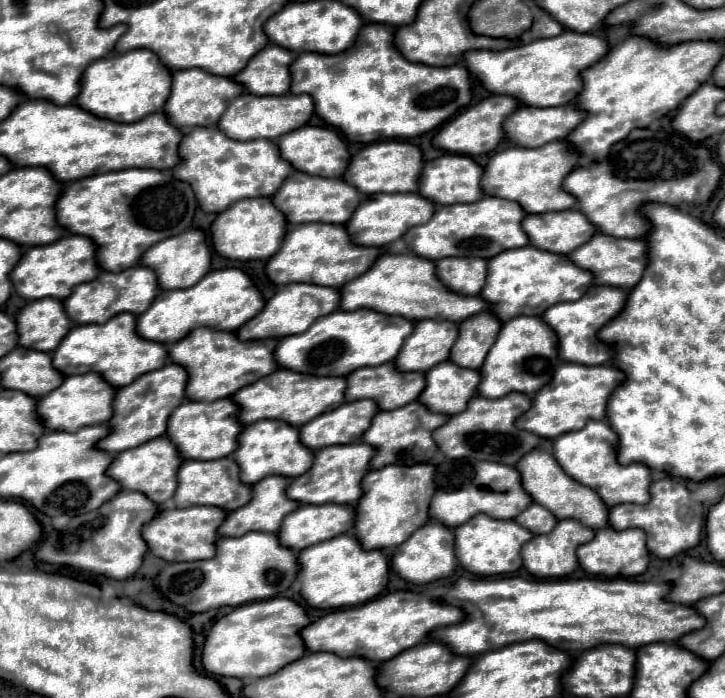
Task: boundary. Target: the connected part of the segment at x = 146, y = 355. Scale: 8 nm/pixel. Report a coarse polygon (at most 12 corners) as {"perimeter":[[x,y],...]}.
{"perimeter":[[135,314],[73,326],[53,352],[63,376],[115,388],[169,360],[135,338]]}

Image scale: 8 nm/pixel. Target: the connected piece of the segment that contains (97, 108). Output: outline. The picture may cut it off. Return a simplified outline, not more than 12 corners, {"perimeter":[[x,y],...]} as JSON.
{"perimeter":[[151,50],[95,60],[77,104],[113,122],[161,112],[171,70]]}

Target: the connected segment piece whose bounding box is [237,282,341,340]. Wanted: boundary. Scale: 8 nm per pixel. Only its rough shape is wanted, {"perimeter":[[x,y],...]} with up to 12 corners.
{"perimeter":[[291,282],[237,330],[241,340],[301,334],[339,310],[341,290]]}

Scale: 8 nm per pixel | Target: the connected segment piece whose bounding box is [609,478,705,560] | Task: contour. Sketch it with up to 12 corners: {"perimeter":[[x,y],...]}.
{"perimeter":[[683,482],[651,484],[651,502],[609,510],[615,530],[641,528],[673,558],[701,542],[703,504]]}

